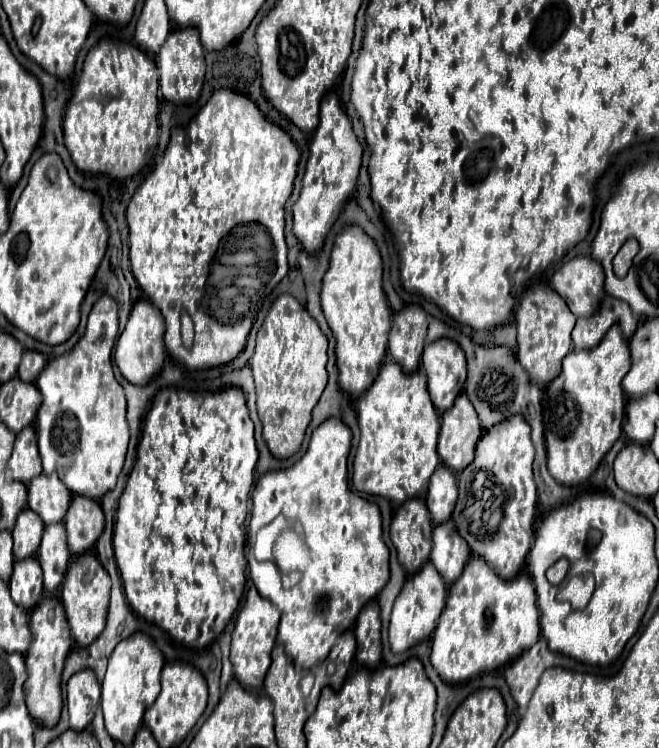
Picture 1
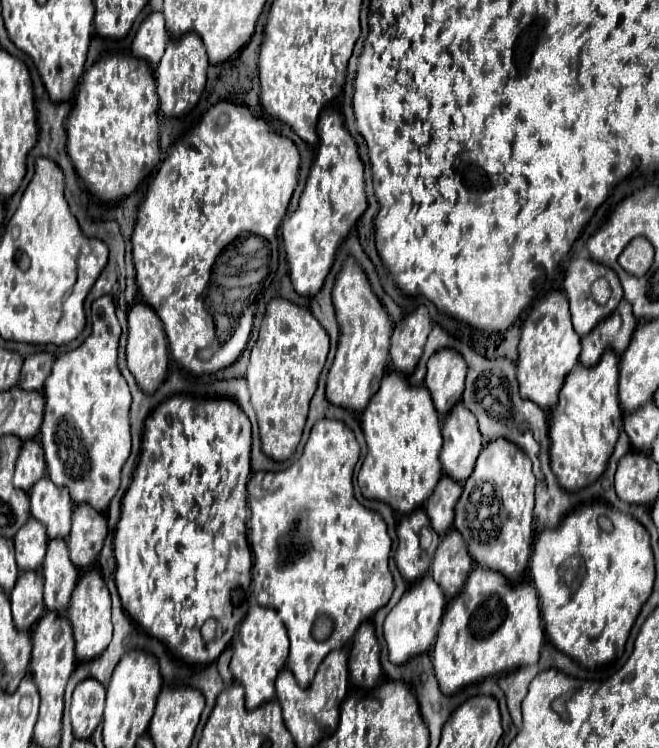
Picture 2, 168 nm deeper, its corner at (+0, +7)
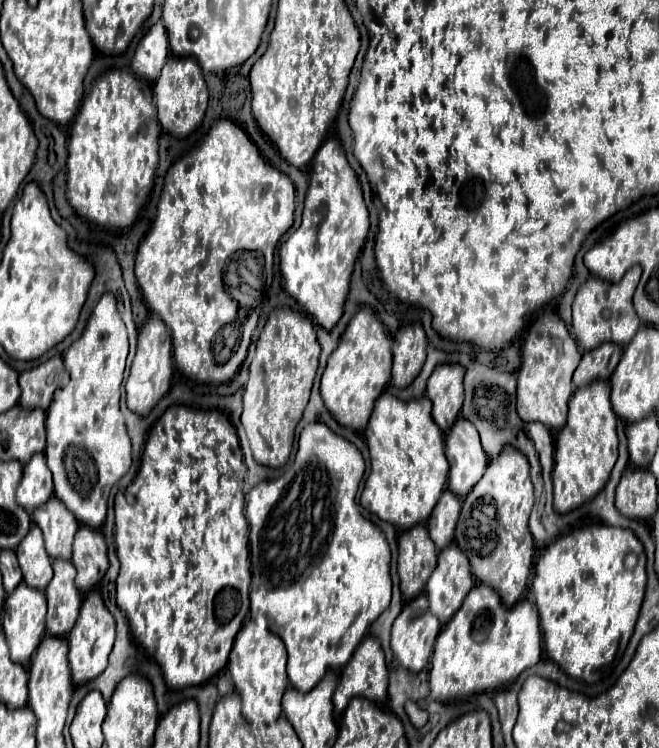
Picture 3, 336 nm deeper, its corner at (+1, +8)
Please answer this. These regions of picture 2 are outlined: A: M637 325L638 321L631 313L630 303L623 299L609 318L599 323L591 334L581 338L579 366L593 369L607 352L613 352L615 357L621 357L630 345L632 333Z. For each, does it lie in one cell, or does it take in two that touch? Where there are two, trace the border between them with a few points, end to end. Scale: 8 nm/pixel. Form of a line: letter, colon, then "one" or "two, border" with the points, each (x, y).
A: one

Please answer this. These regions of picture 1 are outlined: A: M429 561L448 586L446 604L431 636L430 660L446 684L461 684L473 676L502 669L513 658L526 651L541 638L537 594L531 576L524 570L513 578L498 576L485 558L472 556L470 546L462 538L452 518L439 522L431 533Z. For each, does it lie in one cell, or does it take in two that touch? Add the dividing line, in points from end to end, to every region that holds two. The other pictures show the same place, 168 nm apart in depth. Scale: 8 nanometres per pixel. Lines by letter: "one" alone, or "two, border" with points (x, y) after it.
A: two, border (472, 557), (465, 563), (457, 579), (448, 587)

